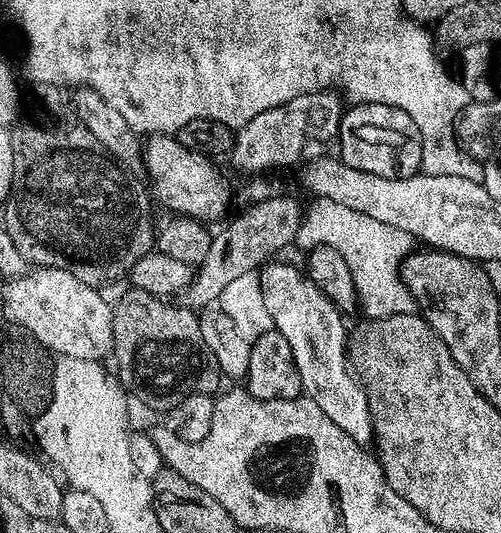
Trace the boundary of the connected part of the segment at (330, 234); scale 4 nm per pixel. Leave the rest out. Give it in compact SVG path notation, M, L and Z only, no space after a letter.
M320 199L312 202L307 216L297 232L296 244L304 247L314 243L330 245L343 255L349 268L356 300L365 308L364 316L390 317L396 313L411 313L415 309L415 298L402 277L403 262L414 252L415 238L410 233L399 231L390 225L379 223L379 219L358 217L351 207Z

